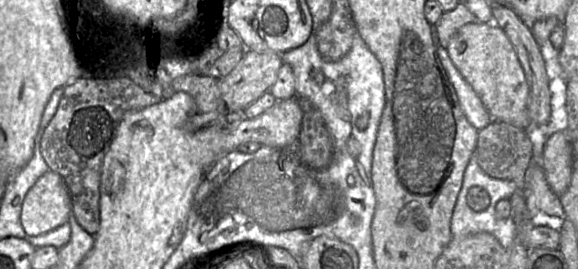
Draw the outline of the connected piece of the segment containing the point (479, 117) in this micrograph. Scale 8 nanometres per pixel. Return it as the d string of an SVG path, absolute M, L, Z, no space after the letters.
M437 47L437 55L457 94L460 107L466 119L477 130L485 128L493 119L480 98L455 67L449 57L447 49L444 47L442 47L442 49Z

